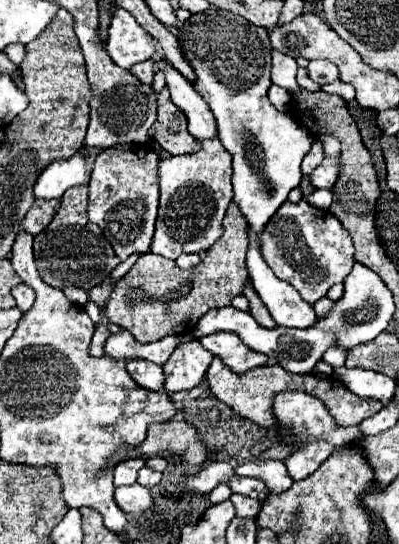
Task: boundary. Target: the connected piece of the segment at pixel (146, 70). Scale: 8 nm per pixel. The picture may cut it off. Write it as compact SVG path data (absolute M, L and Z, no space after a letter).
M145 60L145 62L139 62L135 66L131 66L129 70L139 82L143 84L151 84L153 82L153 74L155 74L155 68L153 68L153 60Z

